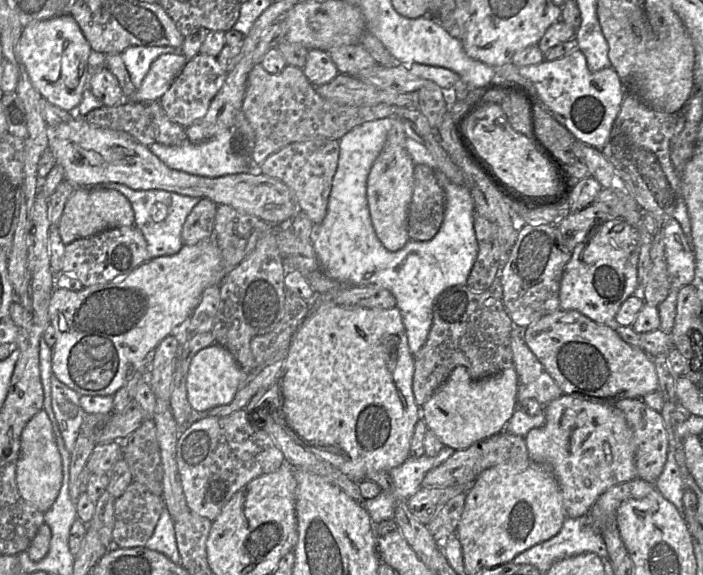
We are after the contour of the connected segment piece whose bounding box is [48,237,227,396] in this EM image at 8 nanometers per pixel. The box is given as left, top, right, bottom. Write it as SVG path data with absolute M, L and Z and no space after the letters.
M212 239L203 240L195 245L183 245L180 251L174 255L153 258L138 266L128 275L109 283L83 286L79 291L71 291L56 287L52 292L49 302L49 324L55 332L55 344L52 347L52 373L63 384L74 390L78 395L114 396L125 385L129 378L138 371L149 368L149 357L157 345L167 336L172 335L175 328L179 327L192 314L199 304L202 294L210 286L220 285L227 269L217 243Z

